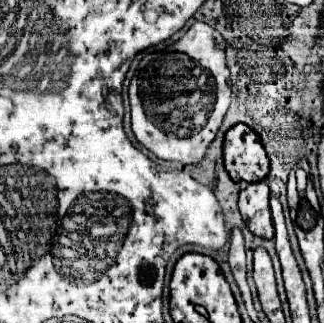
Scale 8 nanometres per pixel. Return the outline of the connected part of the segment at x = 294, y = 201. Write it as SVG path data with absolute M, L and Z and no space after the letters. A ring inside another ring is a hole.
M292 169L290 179L288 179L288 205L290 205L290 213L294 215L294 219L298 217L300 203L302 203L302 197L300 197L298 187L296 187L296 177L294 177L294 169Z

